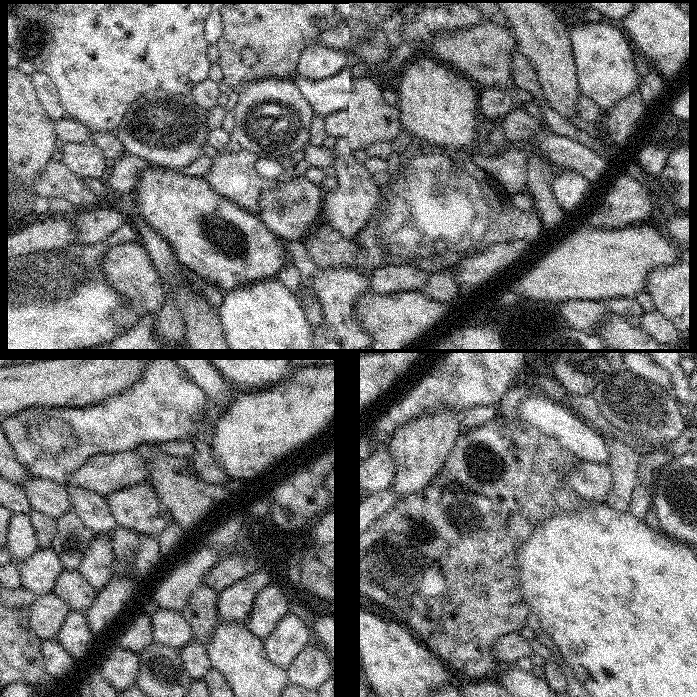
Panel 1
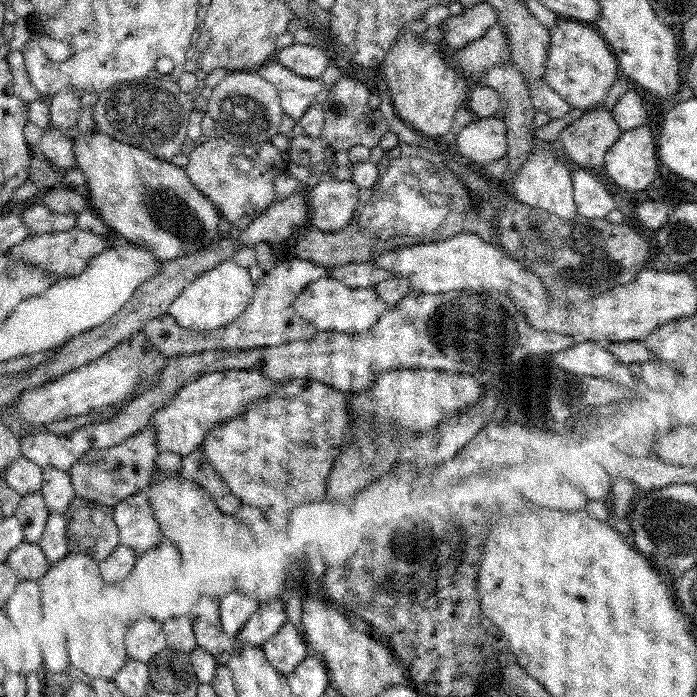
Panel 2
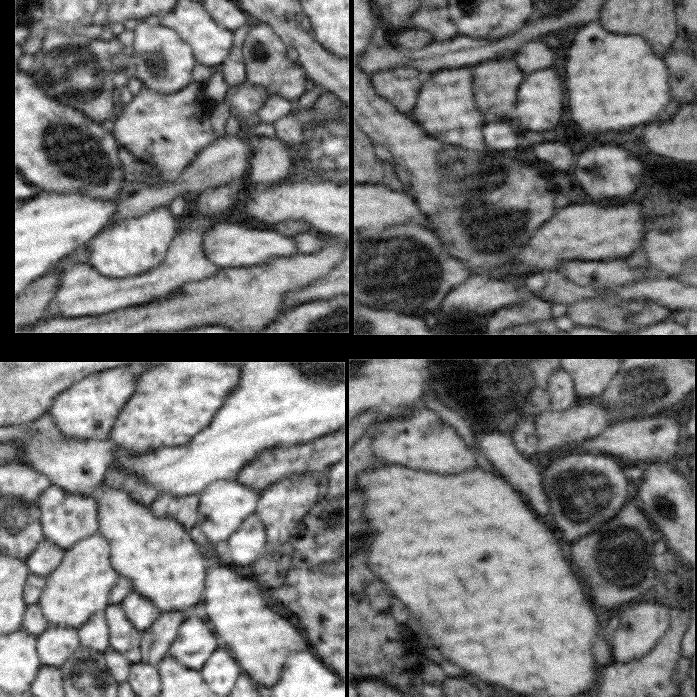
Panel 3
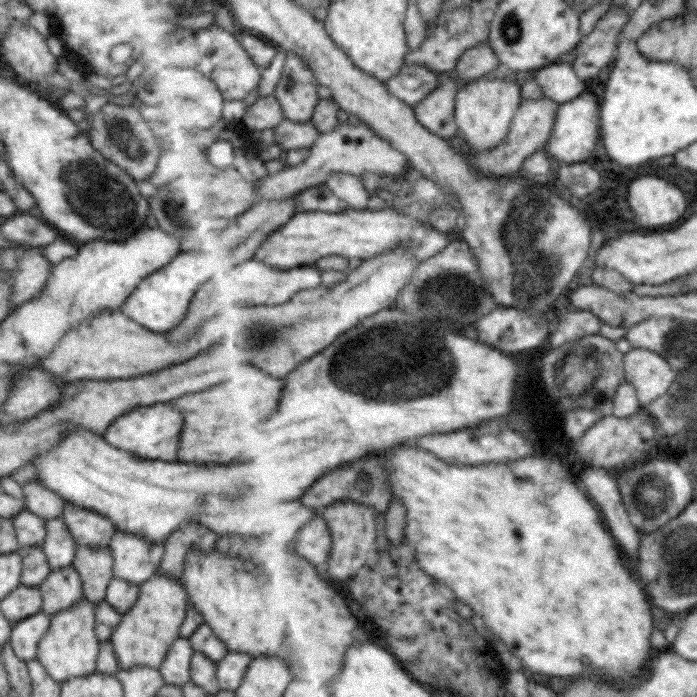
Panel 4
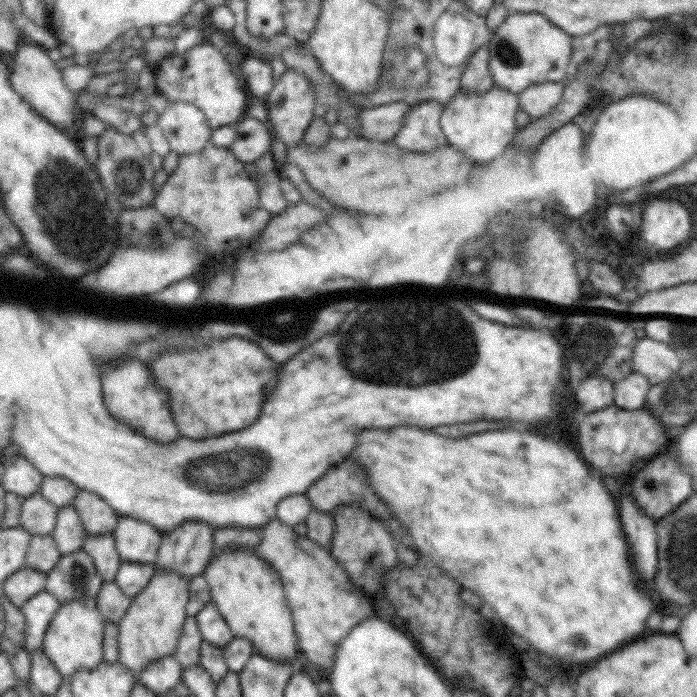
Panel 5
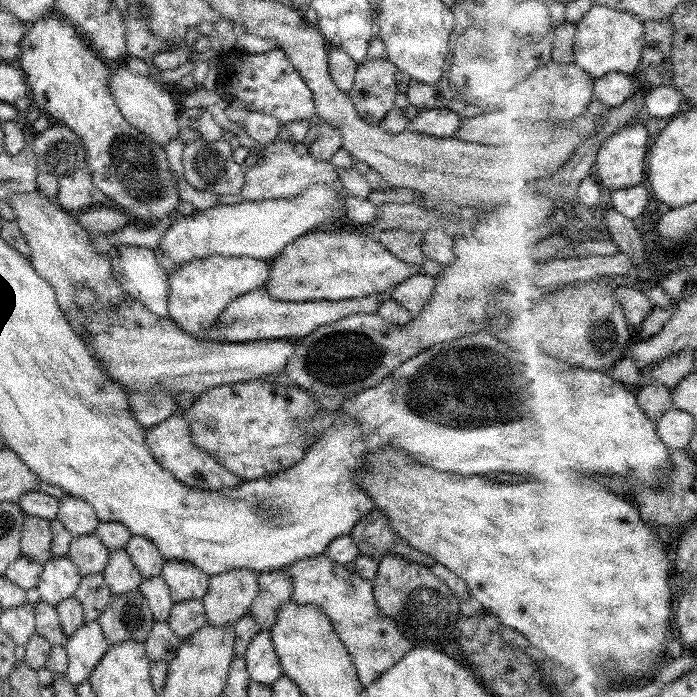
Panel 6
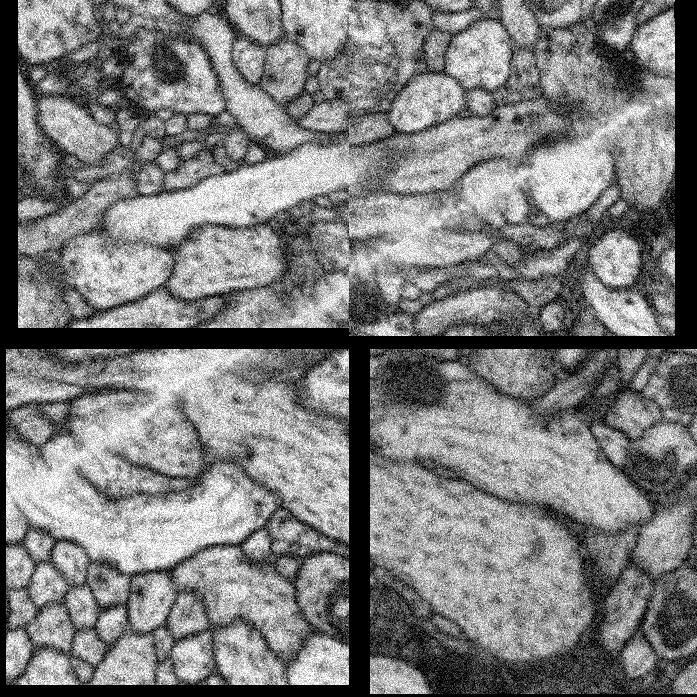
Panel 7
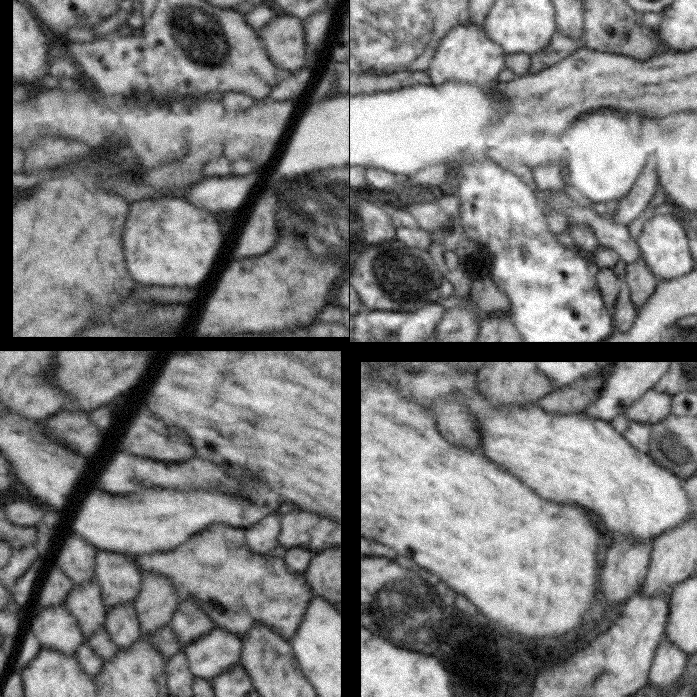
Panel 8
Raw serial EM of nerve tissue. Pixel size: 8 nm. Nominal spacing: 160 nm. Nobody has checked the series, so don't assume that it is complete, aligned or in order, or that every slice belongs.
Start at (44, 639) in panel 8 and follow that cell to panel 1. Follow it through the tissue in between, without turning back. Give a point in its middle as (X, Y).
(99, 569)

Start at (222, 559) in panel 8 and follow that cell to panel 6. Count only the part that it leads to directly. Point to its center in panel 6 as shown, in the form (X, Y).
(375, 645)

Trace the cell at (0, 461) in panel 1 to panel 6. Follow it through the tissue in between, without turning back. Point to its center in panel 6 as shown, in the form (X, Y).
(78, 516)

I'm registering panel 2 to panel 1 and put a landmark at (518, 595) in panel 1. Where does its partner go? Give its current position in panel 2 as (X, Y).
(496, 614)

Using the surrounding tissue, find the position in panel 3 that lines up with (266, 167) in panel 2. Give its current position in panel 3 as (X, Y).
(190, 119)

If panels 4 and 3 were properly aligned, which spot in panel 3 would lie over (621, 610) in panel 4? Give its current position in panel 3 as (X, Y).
(550, 611)

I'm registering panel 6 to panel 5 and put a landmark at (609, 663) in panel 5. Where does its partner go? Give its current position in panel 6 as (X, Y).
(652, 689)

